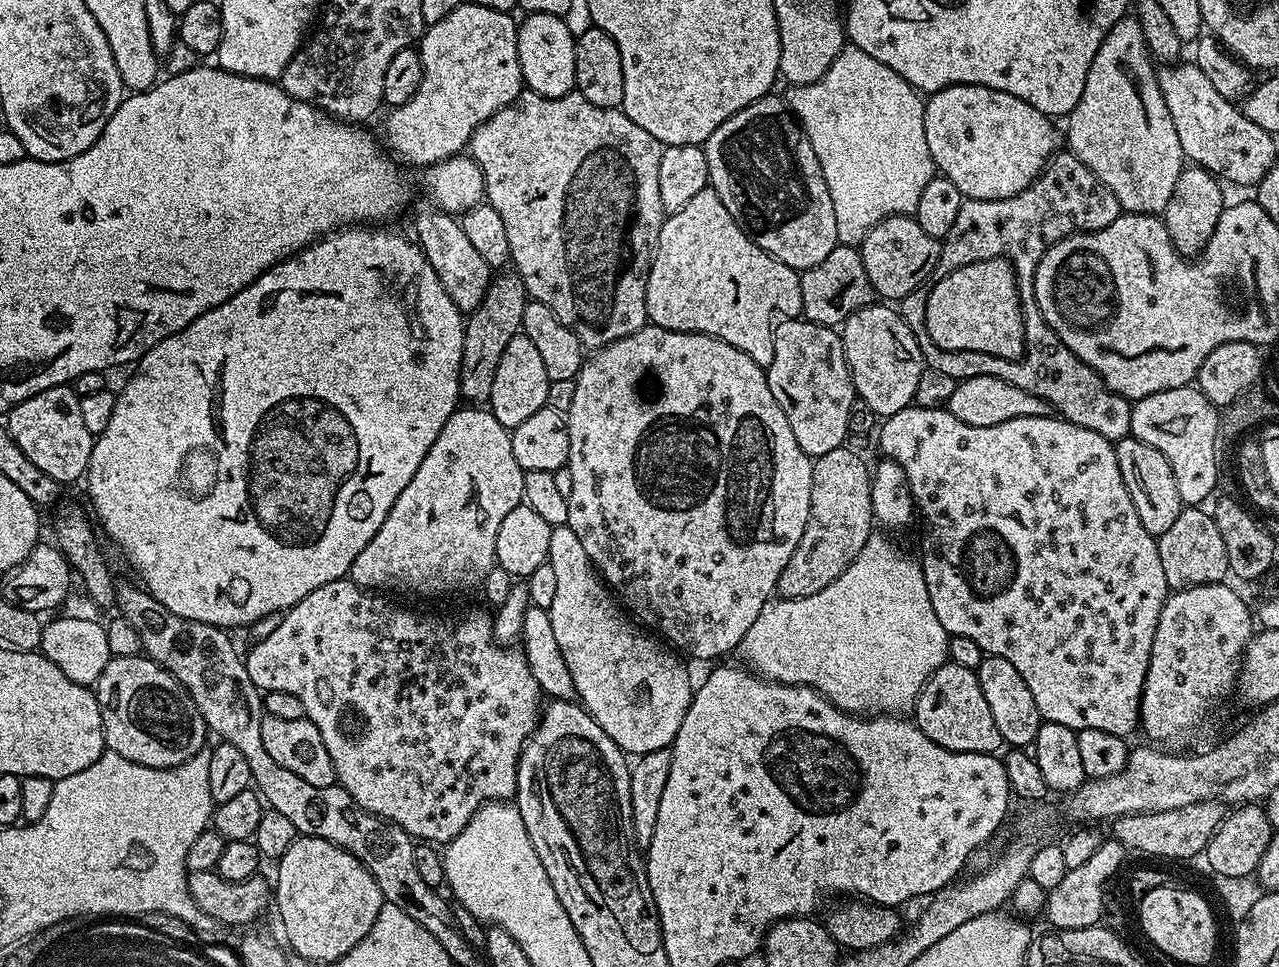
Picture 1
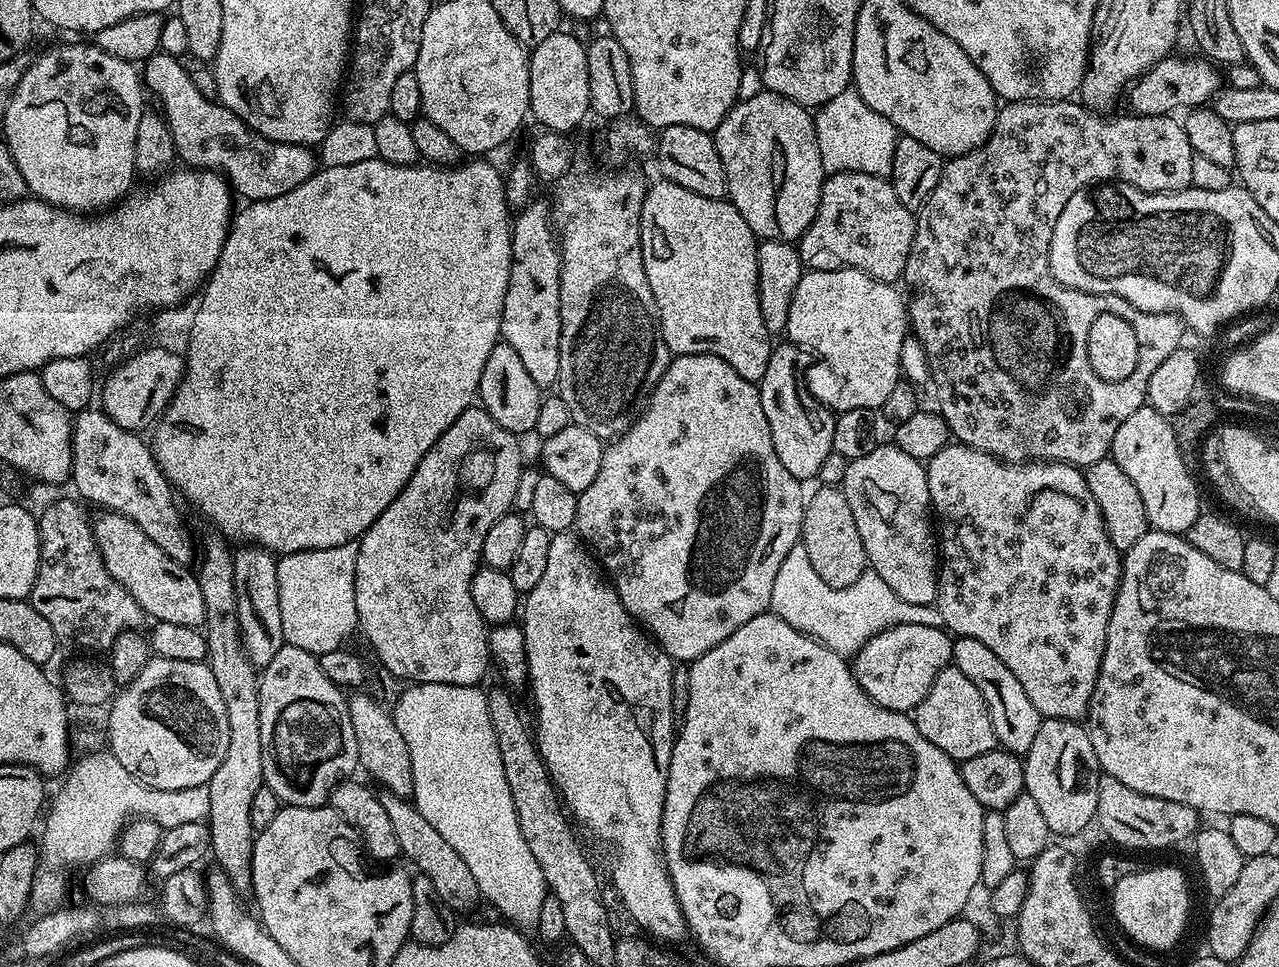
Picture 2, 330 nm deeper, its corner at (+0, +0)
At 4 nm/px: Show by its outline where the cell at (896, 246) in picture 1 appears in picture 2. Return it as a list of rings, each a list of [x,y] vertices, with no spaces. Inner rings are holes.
[[[833,172],[825,179],[822,186],[822,198],[814,222],[810,222],[807,230],[800,235],[798,241],[800,260],[809,269],[820,270],[825,267],[824,260],[820,256],[829,252],[836,259],[833,261],[837,265],[857,268],[876,280],[895,285],[904,275],[910,246],[914,242],[915,229],[916,218],[913,209],[898,202],[898,194],[894,194],[891,179],[861,172]]]

